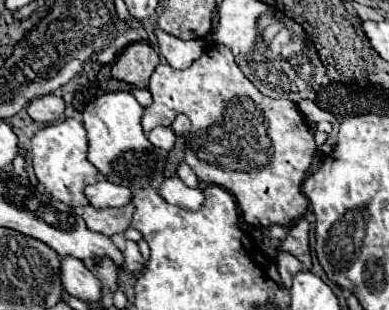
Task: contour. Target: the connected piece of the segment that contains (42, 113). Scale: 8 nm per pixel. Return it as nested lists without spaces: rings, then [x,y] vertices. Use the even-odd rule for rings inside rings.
[[[45,95],[45,97],[37,97],[27,105],[27,113],[33,121],[37,123],[51,123],[63,117],[65,111],[65,103],[61,97],[57,95]]]

